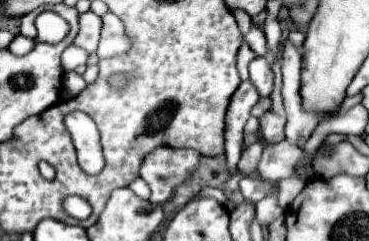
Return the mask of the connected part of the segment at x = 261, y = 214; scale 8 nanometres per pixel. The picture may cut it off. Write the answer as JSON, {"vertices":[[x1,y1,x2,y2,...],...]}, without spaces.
{"vertices":[[270,195,264,197,262,201,256,203,256,219,260,221,260,225,268,225,272,219,284,215,284,209,278,205,278,195]]}

